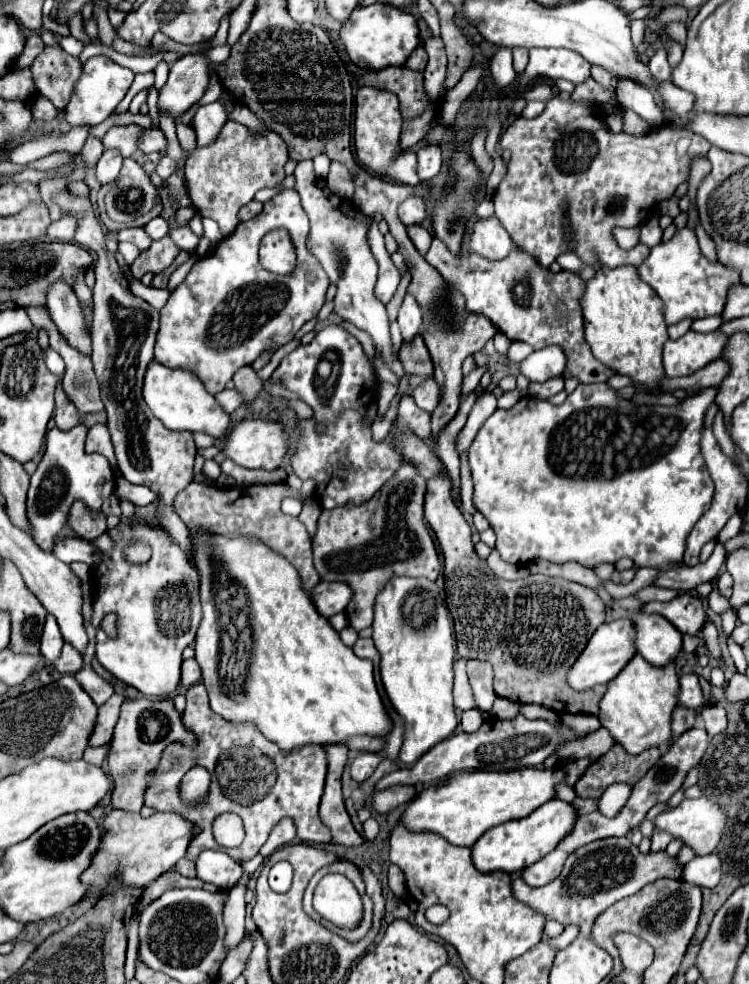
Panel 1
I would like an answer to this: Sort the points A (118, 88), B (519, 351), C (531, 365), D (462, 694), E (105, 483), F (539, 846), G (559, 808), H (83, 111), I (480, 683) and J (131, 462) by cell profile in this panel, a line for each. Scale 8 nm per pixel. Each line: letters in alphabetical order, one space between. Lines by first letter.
A H
B
C
D
E
F G
I
J

